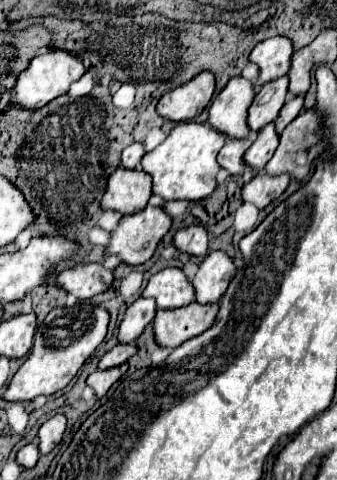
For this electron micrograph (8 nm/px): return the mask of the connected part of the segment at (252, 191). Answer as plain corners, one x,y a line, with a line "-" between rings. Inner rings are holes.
286,174
254,176
250,182
244,184
242,198
244,198
244,202
250,202
262,210
284,194
284,190
288,188
288,182
290,182
290,176
286,176

